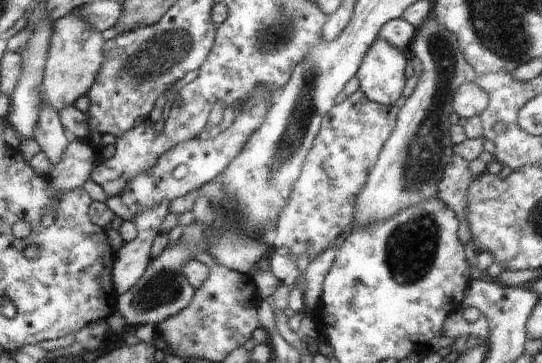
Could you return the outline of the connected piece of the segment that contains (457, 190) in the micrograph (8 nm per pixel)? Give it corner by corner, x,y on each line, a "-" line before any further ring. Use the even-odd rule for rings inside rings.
452,156
439,180
435,196
453,208
459,220
459,240
467,244
471,240
467,224
467,190
475,176
469,168
469,161
461,156

